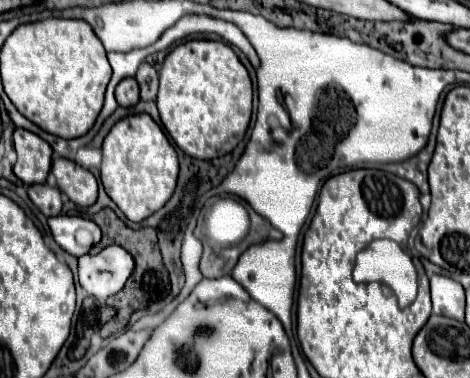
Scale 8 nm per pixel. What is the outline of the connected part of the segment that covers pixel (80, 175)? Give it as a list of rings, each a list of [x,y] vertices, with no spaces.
[[[58,158],[52,164],[60,192],[64,192],[76,206],[92,206],[98,198],[98,182],[94,174],[72,160]]]

